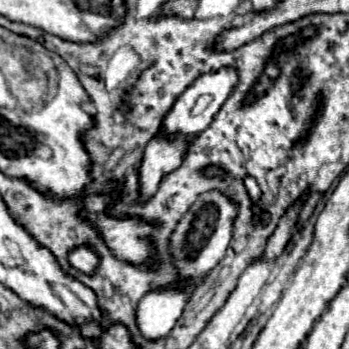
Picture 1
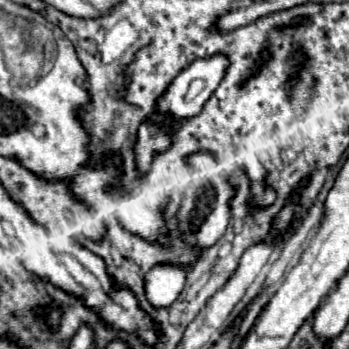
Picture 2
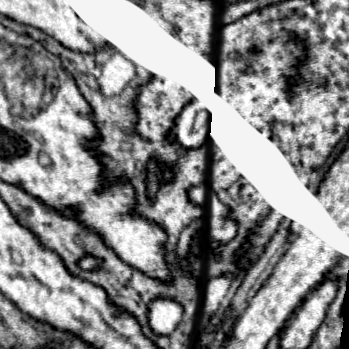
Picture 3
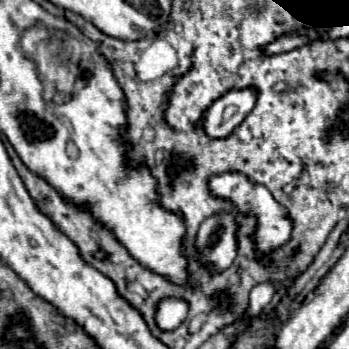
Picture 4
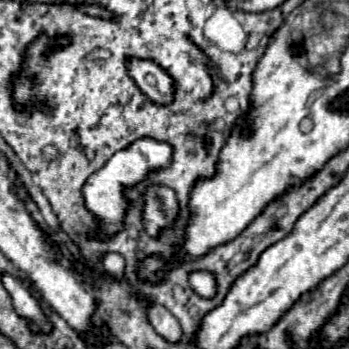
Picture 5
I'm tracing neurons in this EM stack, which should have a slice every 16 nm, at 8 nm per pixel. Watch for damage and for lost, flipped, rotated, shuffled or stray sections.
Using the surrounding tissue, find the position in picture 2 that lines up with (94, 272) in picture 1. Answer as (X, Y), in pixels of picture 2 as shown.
(102, 242)

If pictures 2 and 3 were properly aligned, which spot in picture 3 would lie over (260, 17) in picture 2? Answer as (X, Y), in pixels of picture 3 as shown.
(246, 15)

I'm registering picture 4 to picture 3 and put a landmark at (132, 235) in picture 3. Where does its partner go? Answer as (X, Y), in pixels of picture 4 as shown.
(146, 229)

